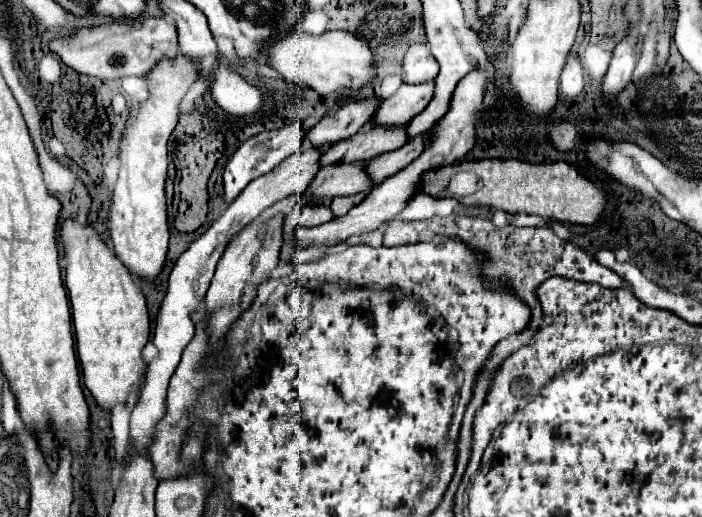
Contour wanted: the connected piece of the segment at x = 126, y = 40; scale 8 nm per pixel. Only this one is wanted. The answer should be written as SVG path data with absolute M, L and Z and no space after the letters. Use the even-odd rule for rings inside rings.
M139 18L133 22L113 20L99 26L81 26L69 36L59 36L49 42L49 50L55 52L63 64L97 78L125 78L143 76L161 58L173 58L179 52L177 30L165 18Z

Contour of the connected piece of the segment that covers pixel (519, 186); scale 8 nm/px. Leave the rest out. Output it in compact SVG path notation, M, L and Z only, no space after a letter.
M471 160L471 162L457 162L451 166L443 166L443 168L423 174L421 192L433 198L443 196L445 184L451 172L461 172L461 170L473 170L481 180L481 188L475 192L475 196L459 200L465 206L501 208L509 214L527 212L527 214L545 216L545 218L553 218L559 222L571 222L571 224L593 224L595 220L599 220L605 208L605 200L607 200L601 188L597 188L593 182L583 178L567 162L529 164L521 160Z

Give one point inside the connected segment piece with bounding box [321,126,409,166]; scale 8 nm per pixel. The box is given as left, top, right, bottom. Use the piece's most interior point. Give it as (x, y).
(371, 142)

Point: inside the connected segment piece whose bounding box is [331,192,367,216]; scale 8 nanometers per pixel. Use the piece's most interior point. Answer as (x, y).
(341, 205)

